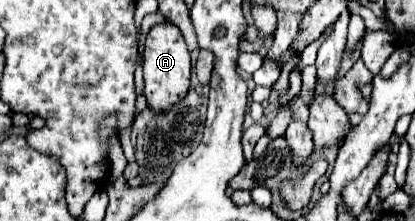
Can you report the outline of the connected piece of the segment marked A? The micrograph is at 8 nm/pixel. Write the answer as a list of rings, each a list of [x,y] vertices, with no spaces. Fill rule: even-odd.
[[[161,22],[151,28],[145,42],[145,62],[143,62],[143,80],[145,80],[145,98],[147,108],[155,114],[167,114],[177,102],[181,102],[191,86],[191,56],[183,34],[177,26]]]

